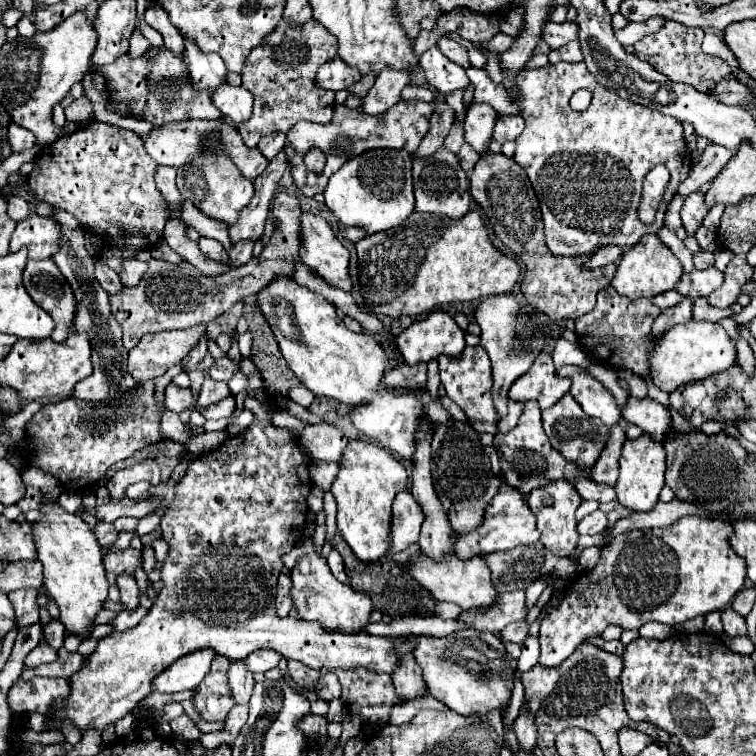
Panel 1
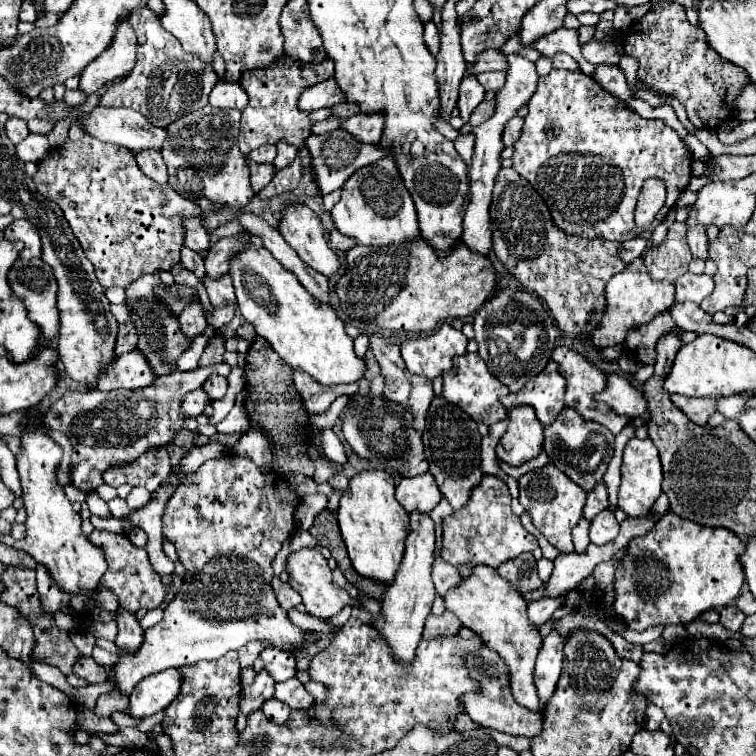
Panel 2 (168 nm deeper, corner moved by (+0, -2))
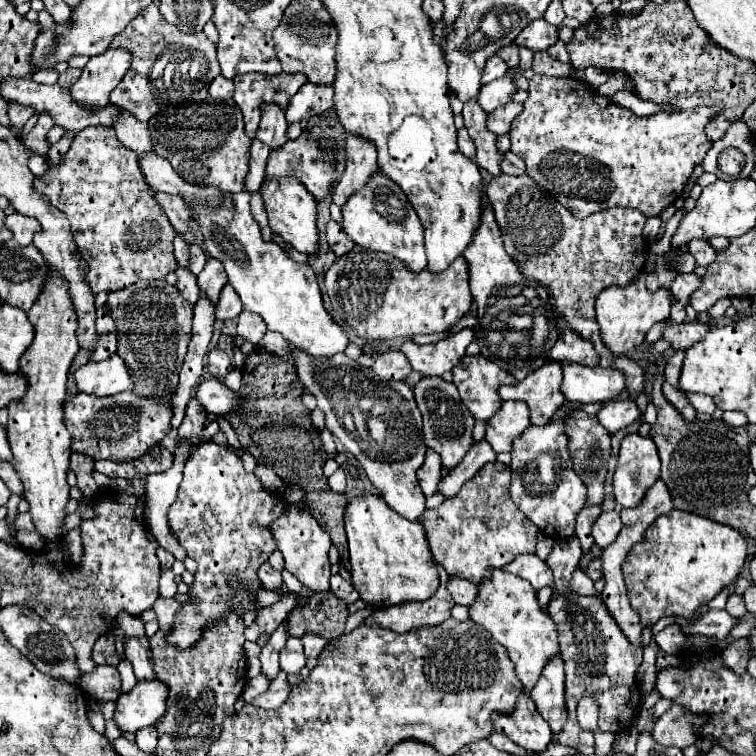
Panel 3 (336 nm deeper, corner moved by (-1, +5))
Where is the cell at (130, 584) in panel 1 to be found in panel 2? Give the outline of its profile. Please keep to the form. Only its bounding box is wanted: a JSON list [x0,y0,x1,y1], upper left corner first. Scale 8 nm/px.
[114,609,142,653]

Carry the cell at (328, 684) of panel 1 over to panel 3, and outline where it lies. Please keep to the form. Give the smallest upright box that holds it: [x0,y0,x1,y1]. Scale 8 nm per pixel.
[253,672,291,710]

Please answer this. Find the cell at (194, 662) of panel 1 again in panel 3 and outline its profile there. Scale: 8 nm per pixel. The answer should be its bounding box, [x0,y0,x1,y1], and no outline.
[115,678,169,732]

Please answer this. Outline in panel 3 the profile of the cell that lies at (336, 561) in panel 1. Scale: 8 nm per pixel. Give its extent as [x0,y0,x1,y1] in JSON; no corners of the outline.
[331,574,359,604]

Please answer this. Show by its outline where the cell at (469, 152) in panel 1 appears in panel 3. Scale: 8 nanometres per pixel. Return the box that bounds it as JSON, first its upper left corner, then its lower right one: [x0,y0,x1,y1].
[457,128,475,158]

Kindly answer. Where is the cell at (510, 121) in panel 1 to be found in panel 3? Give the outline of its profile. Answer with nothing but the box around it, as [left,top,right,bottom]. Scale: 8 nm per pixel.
[487,102,523,136]

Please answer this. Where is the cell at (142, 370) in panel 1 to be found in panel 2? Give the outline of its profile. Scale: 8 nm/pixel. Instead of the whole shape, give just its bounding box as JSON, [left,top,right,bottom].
[98,351,154,391]

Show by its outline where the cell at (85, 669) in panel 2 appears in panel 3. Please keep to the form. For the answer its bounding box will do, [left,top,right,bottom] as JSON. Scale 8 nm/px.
[81,666,121,700]

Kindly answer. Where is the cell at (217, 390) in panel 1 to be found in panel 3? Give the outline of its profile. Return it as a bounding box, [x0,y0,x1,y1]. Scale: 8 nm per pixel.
[207,348,231,380]

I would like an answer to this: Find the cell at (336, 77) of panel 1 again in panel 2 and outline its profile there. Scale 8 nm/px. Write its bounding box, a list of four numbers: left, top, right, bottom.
[298,79,344,111]

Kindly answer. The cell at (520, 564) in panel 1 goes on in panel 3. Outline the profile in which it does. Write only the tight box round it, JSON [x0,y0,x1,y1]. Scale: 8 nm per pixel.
[503,554,553,590]

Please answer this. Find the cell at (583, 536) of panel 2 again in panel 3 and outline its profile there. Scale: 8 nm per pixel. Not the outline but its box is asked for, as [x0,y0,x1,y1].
[547,536,643,754]

